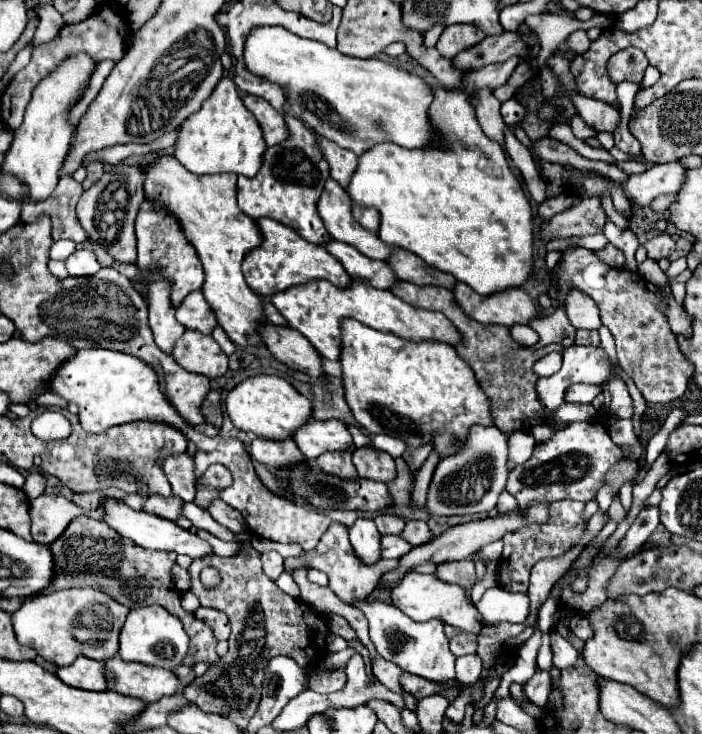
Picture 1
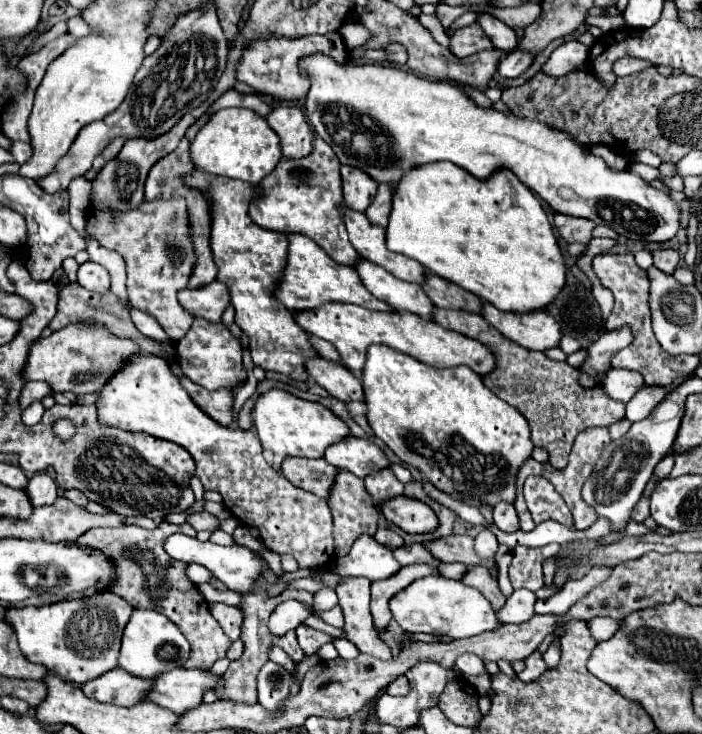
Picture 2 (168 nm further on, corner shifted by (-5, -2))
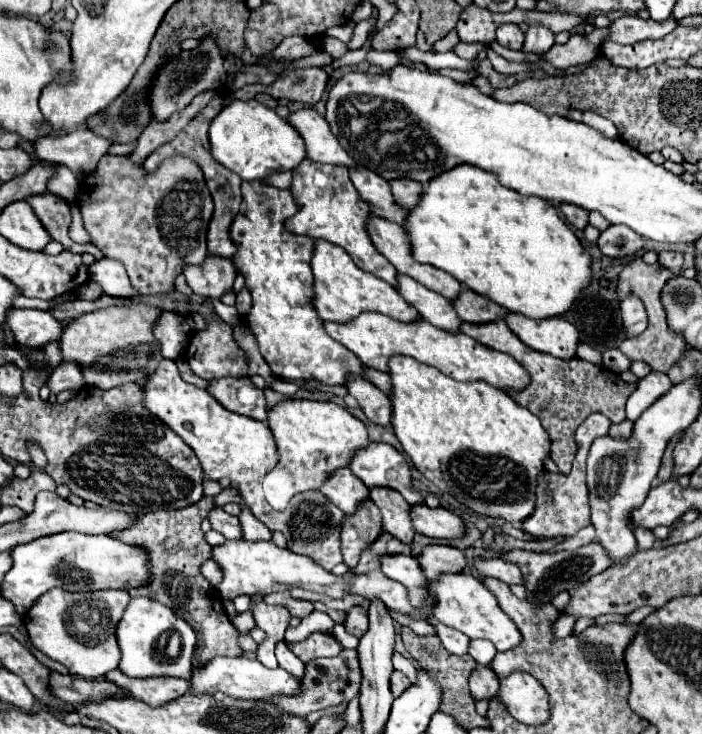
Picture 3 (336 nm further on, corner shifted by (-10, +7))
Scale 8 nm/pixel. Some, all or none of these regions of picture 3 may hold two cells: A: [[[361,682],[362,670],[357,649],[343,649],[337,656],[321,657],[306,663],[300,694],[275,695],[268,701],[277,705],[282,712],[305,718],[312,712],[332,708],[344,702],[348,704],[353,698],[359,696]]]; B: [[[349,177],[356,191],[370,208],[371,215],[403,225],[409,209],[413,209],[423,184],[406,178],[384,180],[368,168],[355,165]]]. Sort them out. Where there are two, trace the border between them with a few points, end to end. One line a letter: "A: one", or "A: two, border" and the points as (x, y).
A: one
B: two, border (389, 181), (388, 184), (393, 200), (398, 205), (408, 209)

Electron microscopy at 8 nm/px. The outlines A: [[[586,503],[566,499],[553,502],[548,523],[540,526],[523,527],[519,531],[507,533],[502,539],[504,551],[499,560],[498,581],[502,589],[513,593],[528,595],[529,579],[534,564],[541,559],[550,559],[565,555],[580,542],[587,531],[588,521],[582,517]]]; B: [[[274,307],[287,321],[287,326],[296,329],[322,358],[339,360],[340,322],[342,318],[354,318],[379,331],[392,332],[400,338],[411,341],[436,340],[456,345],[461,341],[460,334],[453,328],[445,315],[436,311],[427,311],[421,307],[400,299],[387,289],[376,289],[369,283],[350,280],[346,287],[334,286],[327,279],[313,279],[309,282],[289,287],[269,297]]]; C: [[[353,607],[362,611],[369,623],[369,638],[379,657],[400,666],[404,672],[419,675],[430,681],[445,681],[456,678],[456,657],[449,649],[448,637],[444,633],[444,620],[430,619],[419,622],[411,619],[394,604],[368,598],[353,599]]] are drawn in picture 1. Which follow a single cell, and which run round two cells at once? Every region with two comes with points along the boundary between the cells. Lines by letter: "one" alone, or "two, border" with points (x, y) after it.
A: one
B: one
C: one

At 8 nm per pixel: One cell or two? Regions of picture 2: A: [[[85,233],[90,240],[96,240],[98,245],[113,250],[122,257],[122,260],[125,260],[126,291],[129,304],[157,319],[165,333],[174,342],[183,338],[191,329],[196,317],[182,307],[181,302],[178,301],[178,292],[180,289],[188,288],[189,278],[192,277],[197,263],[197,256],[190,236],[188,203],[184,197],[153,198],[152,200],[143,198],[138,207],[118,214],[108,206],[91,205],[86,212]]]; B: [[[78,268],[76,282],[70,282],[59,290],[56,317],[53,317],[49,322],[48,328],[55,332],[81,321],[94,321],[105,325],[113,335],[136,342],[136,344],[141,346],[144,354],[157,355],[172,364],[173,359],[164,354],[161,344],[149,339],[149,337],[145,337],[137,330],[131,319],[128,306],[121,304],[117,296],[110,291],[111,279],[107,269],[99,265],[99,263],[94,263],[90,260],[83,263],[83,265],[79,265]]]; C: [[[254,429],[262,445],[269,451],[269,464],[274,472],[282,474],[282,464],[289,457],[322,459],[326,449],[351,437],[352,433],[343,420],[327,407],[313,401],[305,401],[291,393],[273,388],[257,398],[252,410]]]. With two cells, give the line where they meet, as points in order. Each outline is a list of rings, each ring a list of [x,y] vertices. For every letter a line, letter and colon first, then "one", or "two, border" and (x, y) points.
A: one
B: two, border (75, 282), (90, 291), (101, 293), (109, 291)
C: one

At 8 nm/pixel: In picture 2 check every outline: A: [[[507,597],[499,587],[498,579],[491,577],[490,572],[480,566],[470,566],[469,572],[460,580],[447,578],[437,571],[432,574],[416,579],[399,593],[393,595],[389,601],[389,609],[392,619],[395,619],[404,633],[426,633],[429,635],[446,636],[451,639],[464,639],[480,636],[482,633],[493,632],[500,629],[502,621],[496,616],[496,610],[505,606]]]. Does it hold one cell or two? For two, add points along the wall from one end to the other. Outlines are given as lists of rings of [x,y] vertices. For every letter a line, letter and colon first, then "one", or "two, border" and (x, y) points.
A: two, border (459, 580), (476, 588), (495, 610)

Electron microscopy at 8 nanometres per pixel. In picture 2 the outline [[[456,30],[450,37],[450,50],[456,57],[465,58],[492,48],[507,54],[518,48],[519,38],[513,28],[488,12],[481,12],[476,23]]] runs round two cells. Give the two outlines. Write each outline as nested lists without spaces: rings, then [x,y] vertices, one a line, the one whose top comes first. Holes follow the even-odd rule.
[[[481,12],[477,22],[481,25],[485,36],[492,41],[492,48],[498,49],[502,54],[518,48],[519,38],[512,27],[505,25],[488,12]]]
[[[478,22],[456,29],[450,37],[450,50],[456,57],[465,58],[478,51],[492,49],[492,41]]]

